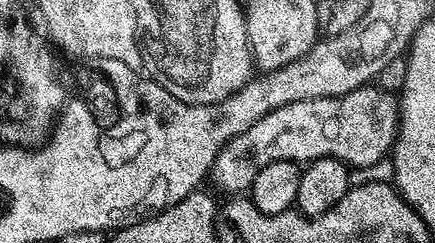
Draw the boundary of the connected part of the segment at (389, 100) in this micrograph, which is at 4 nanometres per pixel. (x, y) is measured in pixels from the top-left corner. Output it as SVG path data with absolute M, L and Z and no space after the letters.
M369 83L350 91L346 95L337 97L311 97L295 101L289 105L278 107L262 119L258 119L246 131L240 135L234 135L218 151L218 155L212 164L210 181L213 181L224 195L240 195L251 190L254 179L258 176L258 171L275 161L294 161L297 163L307 163L317 161L322 157L337 157L349 167L367 170L369 167L383 162L391 154L392 146L396 143L396 131L400 127L400 110L398 101L389 90L377 87Z

